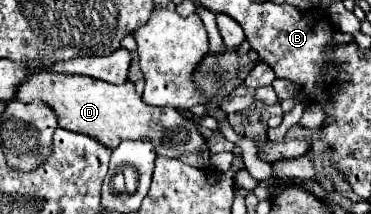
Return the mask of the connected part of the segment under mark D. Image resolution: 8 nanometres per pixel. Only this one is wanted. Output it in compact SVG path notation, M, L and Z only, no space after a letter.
M34 62L30 64L34 66L34 74L18 88L16 98L22 102L44 102L48 104L56 116L58 116L58 124L64 130L70 132L78 132L78 134L86 134L90 138L96 138L100 144L104 144L106 148L114 150L122 140L148 140L152 144L156 144L156 154L158 156L166 156L166 158L176 158L182 160L194 168L206 170L210 166L210 150L206 146L206 138L200 134L200 130L196 128L196 124L188 118L184 118L176 108L156 108L150 104L144 104L140 94L134 90L132 82L124 82L124 84L108 84L102 80L94 80L88 76L66 76L66 74L56 74L50 70L48 62Z

